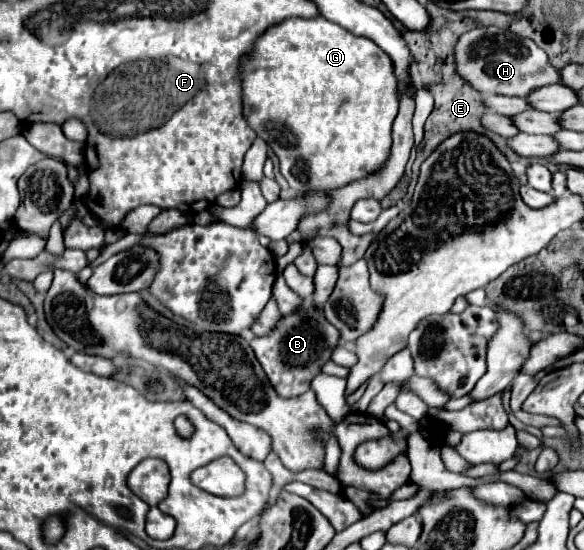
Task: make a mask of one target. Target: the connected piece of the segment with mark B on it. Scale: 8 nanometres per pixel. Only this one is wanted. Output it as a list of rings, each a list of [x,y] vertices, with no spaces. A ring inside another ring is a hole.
[[[305,298],[303,304],[293,314],[283,314],[277,330],[267,336],[251,338],[251,348],[263,366],[271,386],[279,396],[299,396],[311,388],[311,380],[321,372],[323,364],[331,360],[331,352],[339,346],[339,332],[327,322],[321,308],[313,304],[311,298]]]

